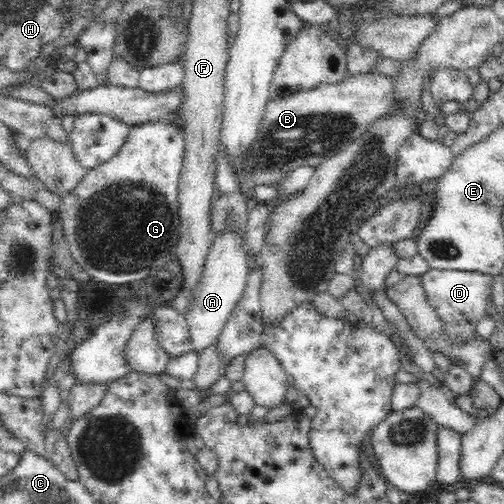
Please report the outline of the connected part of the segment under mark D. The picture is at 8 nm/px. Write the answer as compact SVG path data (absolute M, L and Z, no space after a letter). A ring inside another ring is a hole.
M435 268L418 277L423 296L429 308L438 316L438 321L442 325L442 335L448 345L460 347L471 342L477 336L477 325L488 315L488 304L492 302L493 277L479 272Z

